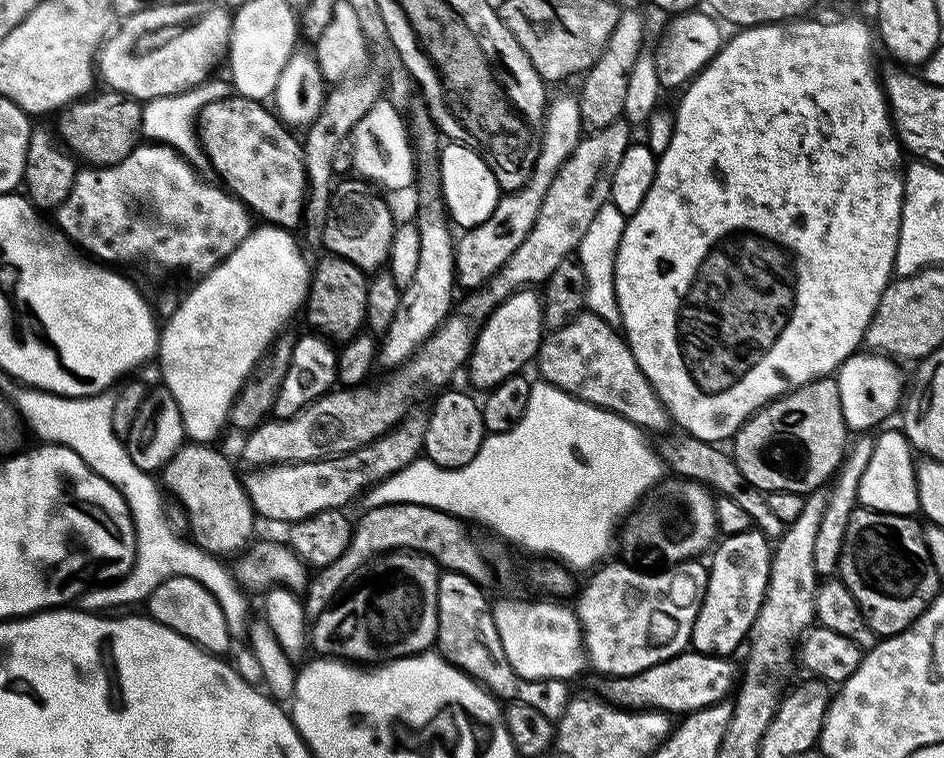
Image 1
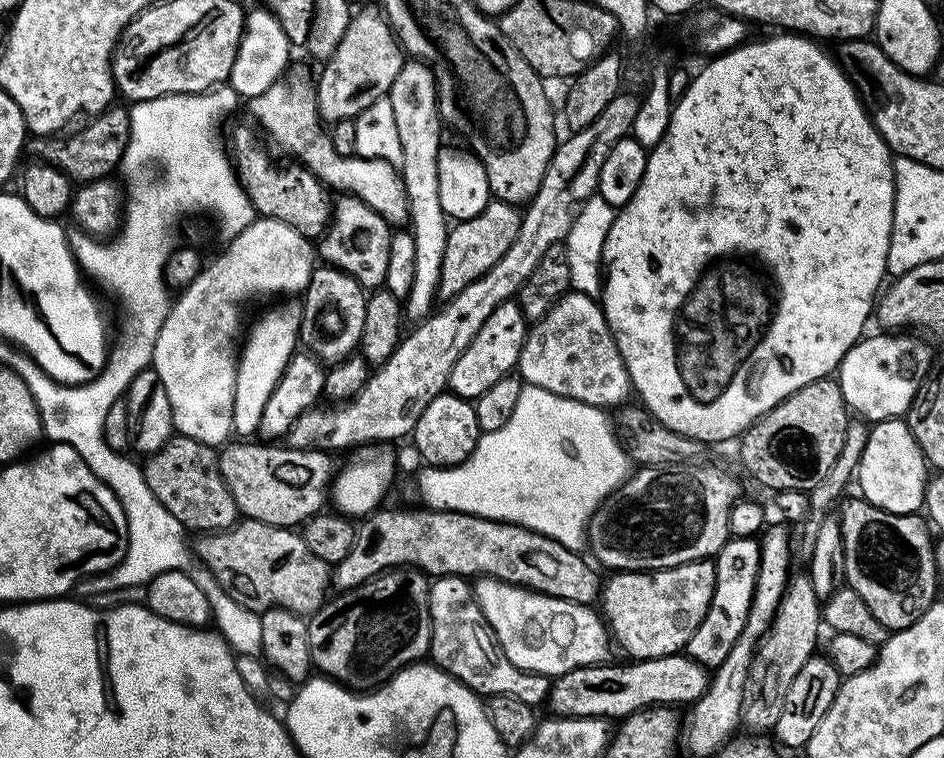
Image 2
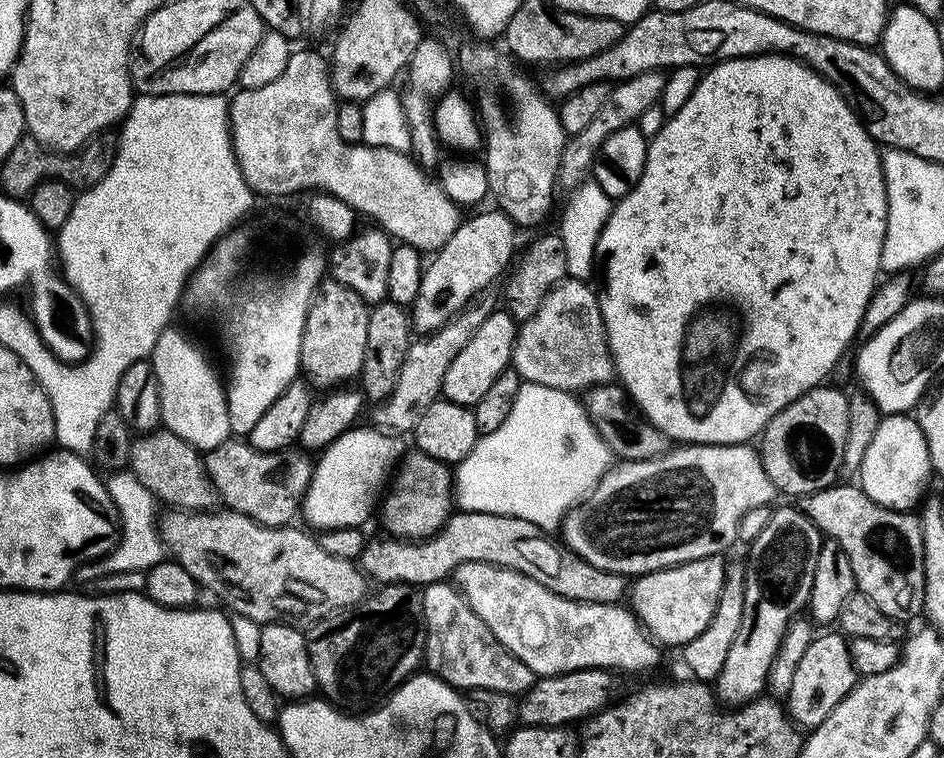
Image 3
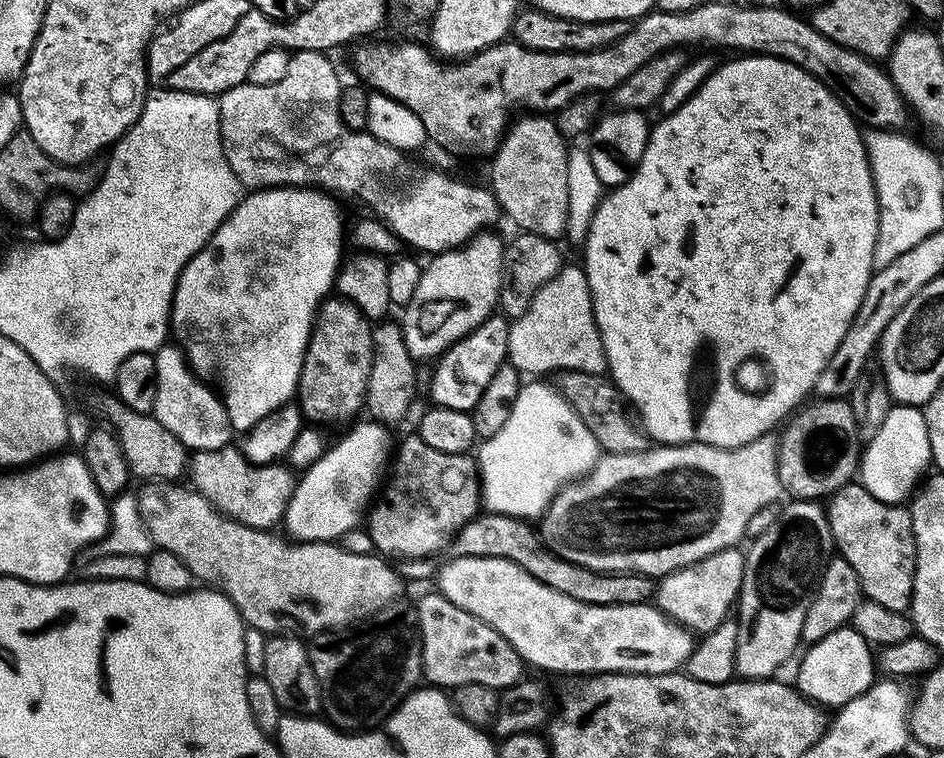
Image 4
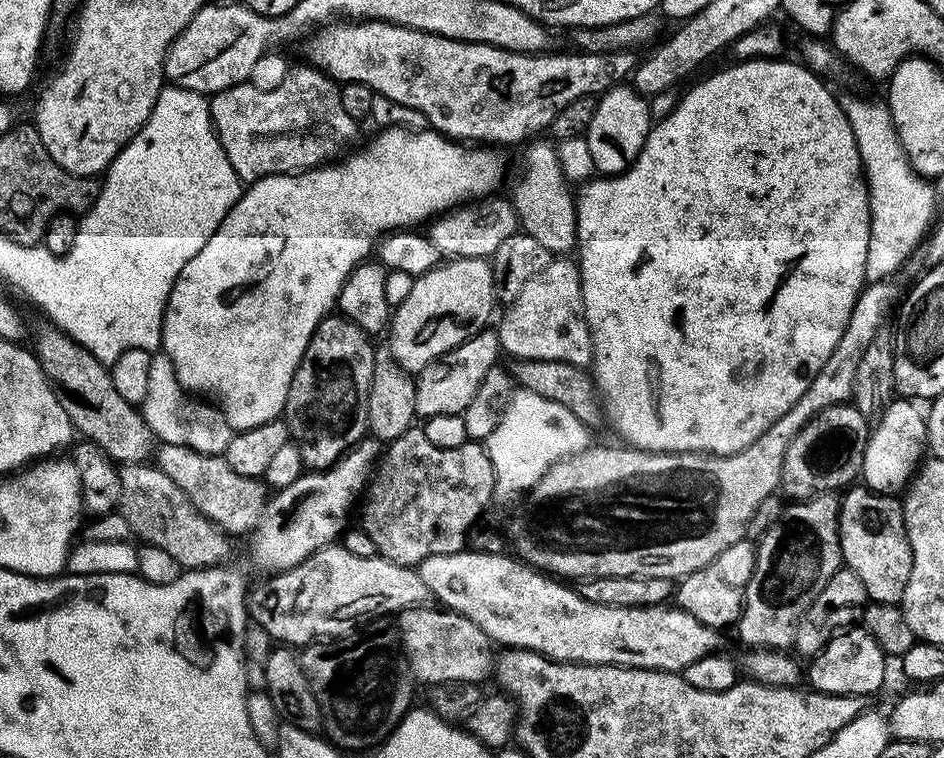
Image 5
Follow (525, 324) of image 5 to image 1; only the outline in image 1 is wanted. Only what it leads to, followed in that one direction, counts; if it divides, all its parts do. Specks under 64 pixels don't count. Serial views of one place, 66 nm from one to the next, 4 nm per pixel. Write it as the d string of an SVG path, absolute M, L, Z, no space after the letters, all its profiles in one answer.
M584 310L567 320L563 327L549 331L536 357L539 377L577 400L620 414L642 430L660 432L671 426L671 416L637 366L627 341L613 328L609 321Z

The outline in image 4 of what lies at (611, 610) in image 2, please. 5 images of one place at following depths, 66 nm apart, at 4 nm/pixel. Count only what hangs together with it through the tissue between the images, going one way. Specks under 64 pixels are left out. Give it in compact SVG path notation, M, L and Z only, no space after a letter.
M725 550L715 552L706 558L702 558L697 564L691 564L685 568L680 568L676 572L671 572L663 577L655 585L654 603L669 620L675 620L678 624L683 624L685 628L696 634L707 634L712 632L729 615L731 608L737 603L740 595L740 577L742 575L742 556L736 550Z

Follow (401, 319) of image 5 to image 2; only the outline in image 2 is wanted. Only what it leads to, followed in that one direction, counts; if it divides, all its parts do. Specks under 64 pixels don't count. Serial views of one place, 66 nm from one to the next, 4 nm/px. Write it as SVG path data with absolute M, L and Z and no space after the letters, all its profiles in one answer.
M493 199L476 217L453 223L448 229L446 246L442 254L442 266L438 292L441 297L456 296L470 282L482 278L499 262L502 254L510 250L514 238L518 238L521 209L515 204L504 204Z

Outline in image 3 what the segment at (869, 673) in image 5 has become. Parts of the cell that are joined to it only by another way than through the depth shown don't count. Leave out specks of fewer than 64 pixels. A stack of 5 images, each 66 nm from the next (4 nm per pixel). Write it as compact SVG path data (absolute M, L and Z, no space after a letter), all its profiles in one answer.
M835 633L813 637L797 663L792 686L786 695L786 708L790 717L806 730L814 729L824 722L833 712L834 706L858 683L858 673L851 662L849 643L841 633Z

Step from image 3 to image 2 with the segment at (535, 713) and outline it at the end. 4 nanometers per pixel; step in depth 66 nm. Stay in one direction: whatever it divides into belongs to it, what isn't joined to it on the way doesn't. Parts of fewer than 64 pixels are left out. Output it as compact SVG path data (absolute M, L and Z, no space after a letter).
M681 653L656 659L624 662L628 664L622 665L612 663L578 667L567 671L562 676L555 677L553 684L549 687L547 708L552 710L550 712L555 717L606 717L610 720L613 720L612 718L620 720L631 713L640 711L641 708L691 705L705 692L710 681L709 673L703 665Z

